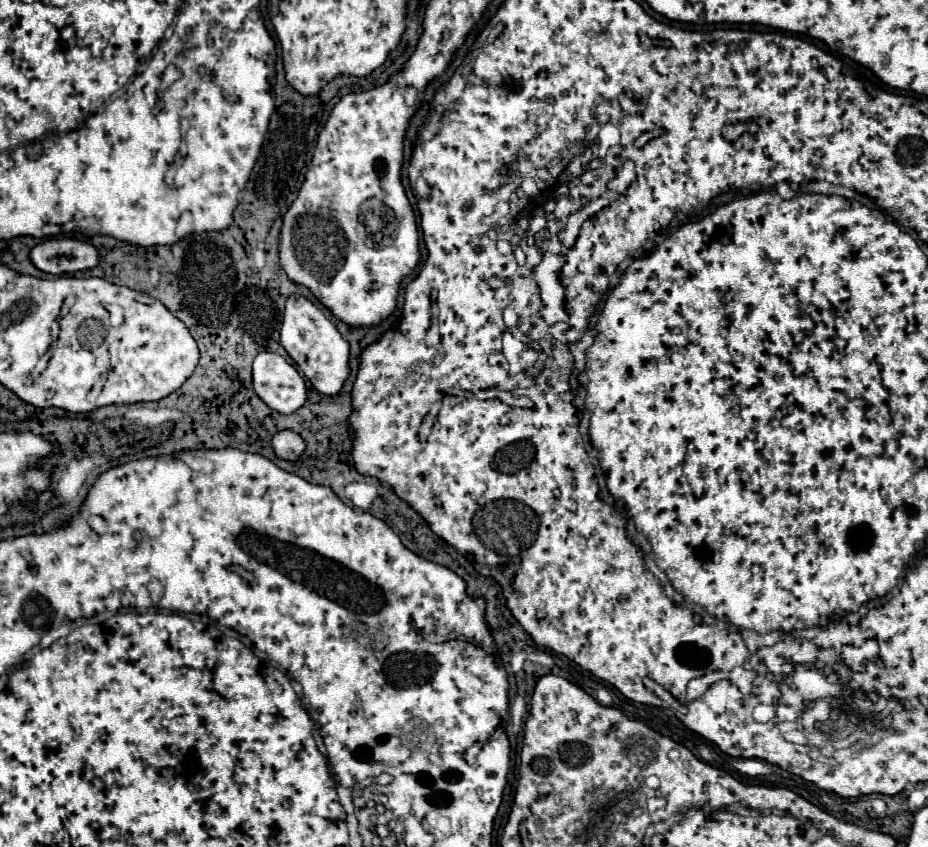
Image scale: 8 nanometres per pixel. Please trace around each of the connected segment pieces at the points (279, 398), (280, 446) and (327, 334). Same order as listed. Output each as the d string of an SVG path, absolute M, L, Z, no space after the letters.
M259 353L253 363L255 393L281 415L295 413L307 399L303 377L279 353Z
M283 430L275 434L271 440L273 451L279 459L285 459L285 461L297 461L303 451L305 451L305 441L291 430Z
M291 295L285 303L281 345L319 393L337 395L341 391L343 383L349 377L349 343L323 315L323 311L303 295Z

